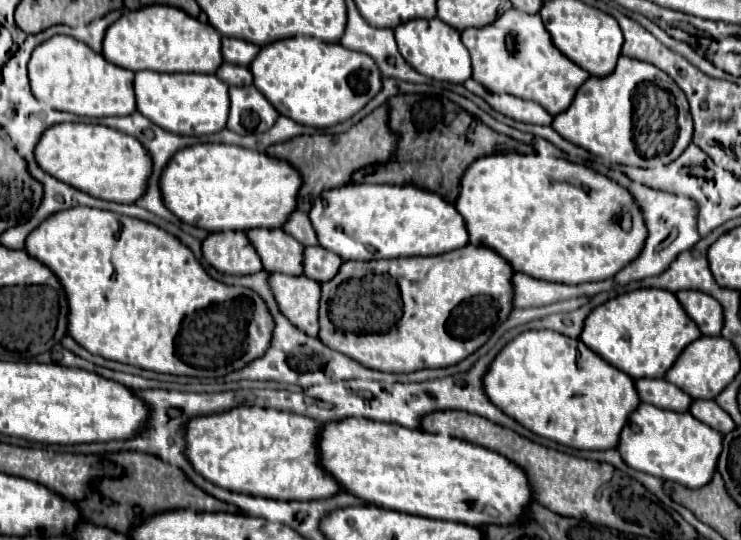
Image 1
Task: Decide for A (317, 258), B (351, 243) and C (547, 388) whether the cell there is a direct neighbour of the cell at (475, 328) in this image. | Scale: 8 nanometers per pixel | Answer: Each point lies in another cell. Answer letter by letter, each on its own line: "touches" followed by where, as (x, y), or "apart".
A: touches (334, 275)
B: touches (407, 256)
C: apart

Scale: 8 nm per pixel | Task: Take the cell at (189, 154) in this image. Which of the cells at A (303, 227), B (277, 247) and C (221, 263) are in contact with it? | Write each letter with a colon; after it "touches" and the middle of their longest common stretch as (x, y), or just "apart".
A: touches (287, 218)
B: touches (263, 227)
C: touches (227, 232)

